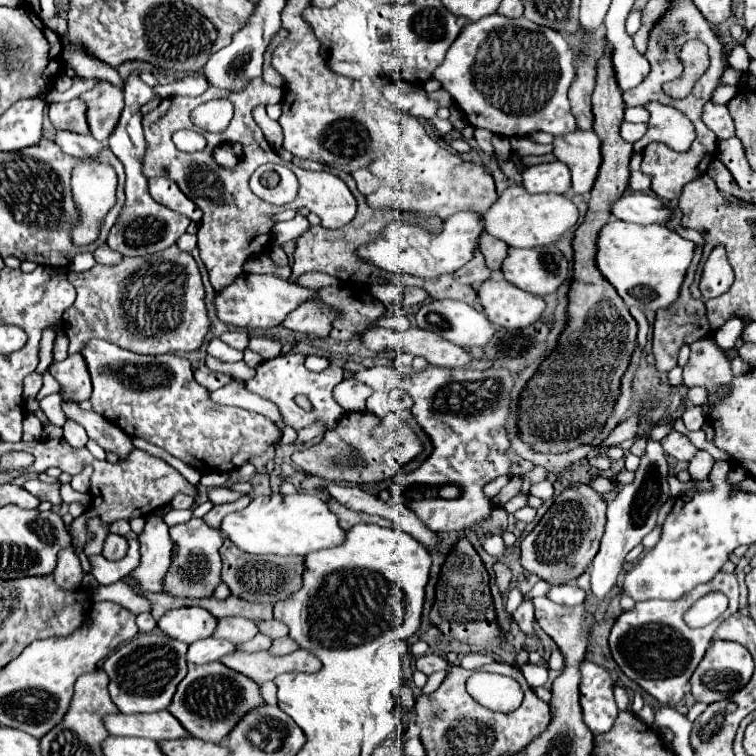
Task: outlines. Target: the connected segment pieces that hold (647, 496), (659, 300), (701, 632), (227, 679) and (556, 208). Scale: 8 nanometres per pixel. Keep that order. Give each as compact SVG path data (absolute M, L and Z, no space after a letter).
M649 441L645 455L641 457L641 465L635 471L635 479L621 487L615 495L615 499L609 503L607 507L607 525L605 525L605 535L601 539L601 549L595 555L589 573L591 573L591 591L595 595L593 603L587 607L589 613L595 613L597 603L603 599L603 595L607 595L611 591L611 587L615 585L615 579L619 575L619 571L623 569L625 563L625 555L641 543L641 539L651 533L655 529L657 523L657 511L659 507L669 499L669 463L665 457L663 447L659 445L659 441Z
M609 221L599 235L597 267L617 289L623 301L637 305L641 311L669 309L679 299L679 289L685 279L687 267L693 259L695 243L679 237L673 229L665 227L665 241L655 241L655 225L635 225L627 221Z
M719 571L711 583L695 587L681 599L675 599L675 601L655 601L653 599L653 601L637 603L631 611L623 611L611 629L609 645L611 645L611 653L613 653L613 659L617 661L617 665L623 669L623 673L629 679L639 683L647 693L651 693L663 705L677 705L683 699L685 687L687 687L693 671L697 669L709 643L713 641L713 633L715 633L715 627L719 625L719 621L713 625L701 627L701 629L689 629L687 623L683 621L685 611L699 597L707 595L709 591L723 591L729 599L729 607L719 617L719 621L737 613L737 609L739 609L737 575Z
M189 663L187 677L179 683L177 695L173 697L173 703L169 705L169 713L197 739L221 743L227 739L229 731L247 715L249 711L261 707L265 701L259 693L259 685L249 679L247 675L241 675L223 663L207 663L207 665L193 665Z
M511 185L503 191L497 203L485 213L485 231L505 243L509 247L543 247L557 243L559 237L575 227L579 221L579 211L571 199L557 193L531 195L521 185Z

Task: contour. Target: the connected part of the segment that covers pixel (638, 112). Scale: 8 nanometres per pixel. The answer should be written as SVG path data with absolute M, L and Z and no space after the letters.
M627 107L625 121L631 121L631 123L647 123L649 121L649 111L645 107Z

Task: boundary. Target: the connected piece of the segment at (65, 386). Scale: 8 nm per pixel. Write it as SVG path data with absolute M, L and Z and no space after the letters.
M81 353L69 355L61 363L53 363L49 367L51 375L61 385L61 399L63 401L85 401L91 395L91 377L87 369L87 361Z

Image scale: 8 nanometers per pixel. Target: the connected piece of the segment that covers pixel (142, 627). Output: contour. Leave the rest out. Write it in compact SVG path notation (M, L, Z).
M139 613L137 615L137 625L139 625L139 631L141 633L149 633L149 631L153 631L157 627L155 619L149 613Z

